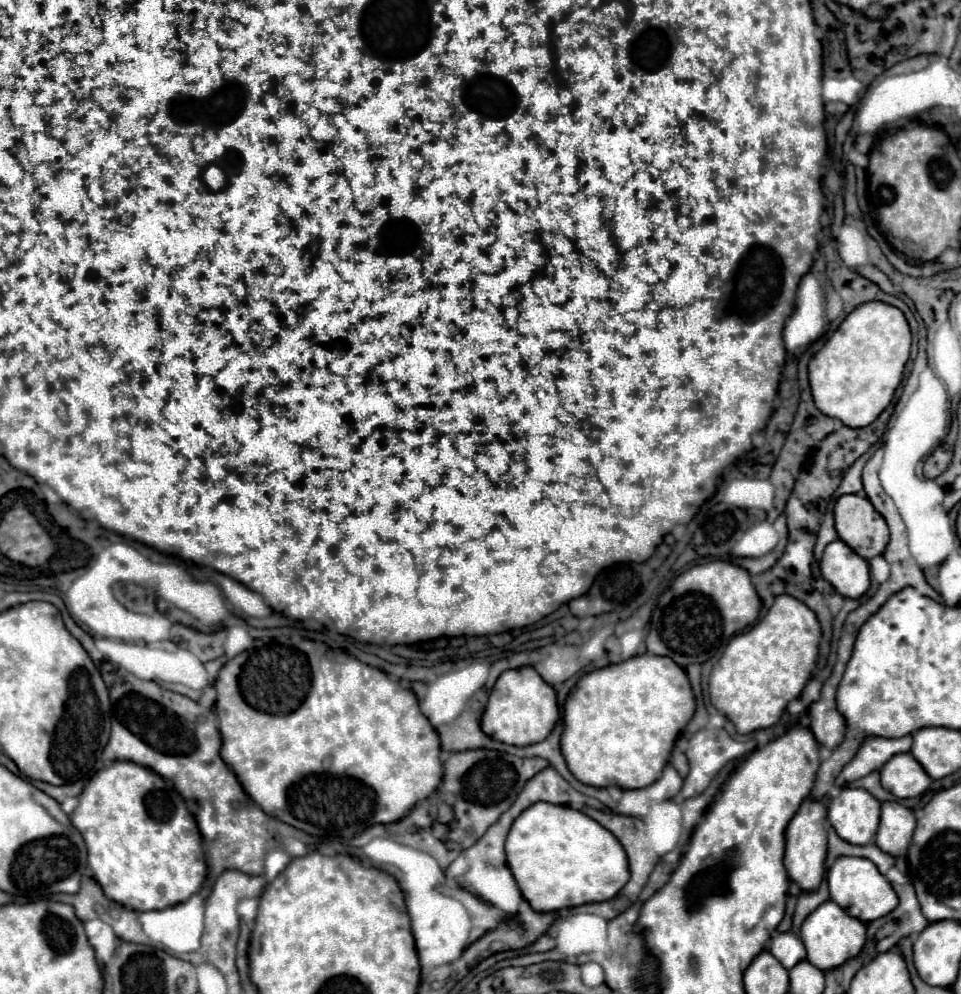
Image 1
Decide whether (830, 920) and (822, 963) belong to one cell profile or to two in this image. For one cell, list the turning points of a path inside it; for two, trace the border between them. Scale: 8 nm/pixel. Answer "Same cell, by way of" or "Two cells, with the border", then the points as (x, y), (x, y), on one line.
Same cell, by way of (830, 939)

